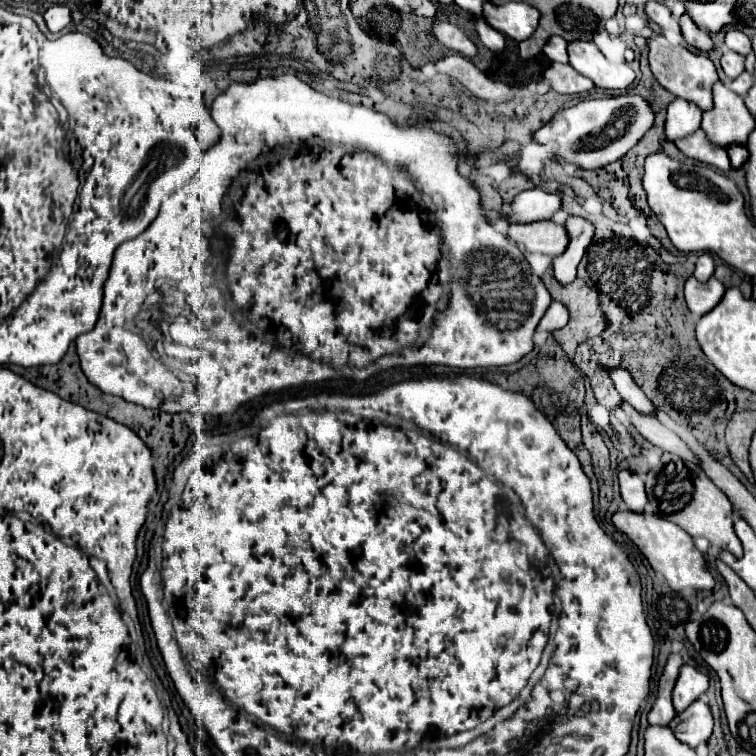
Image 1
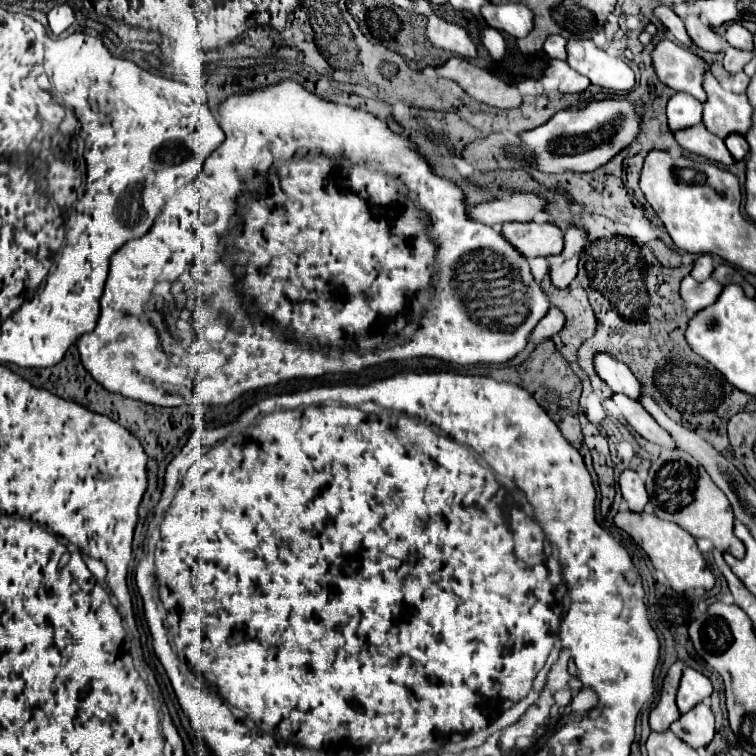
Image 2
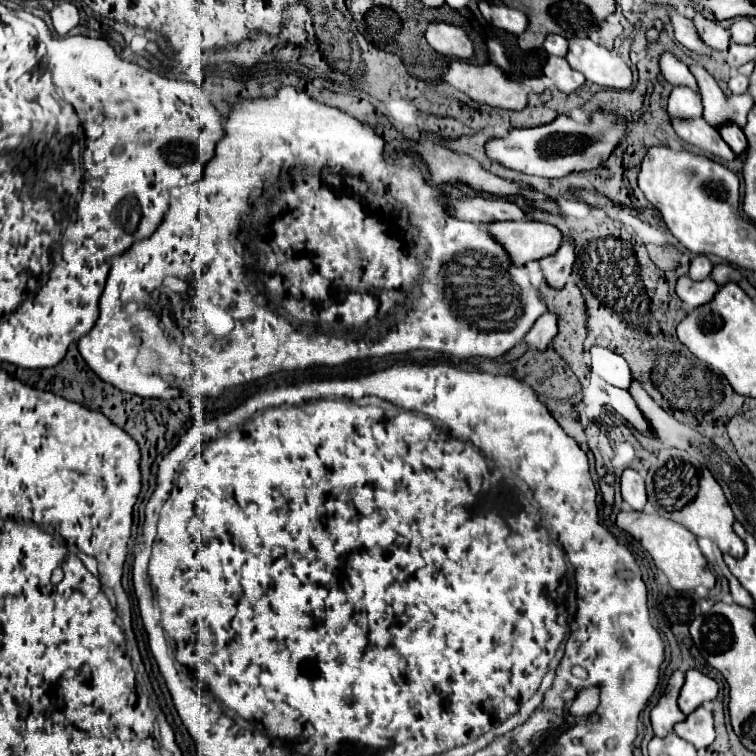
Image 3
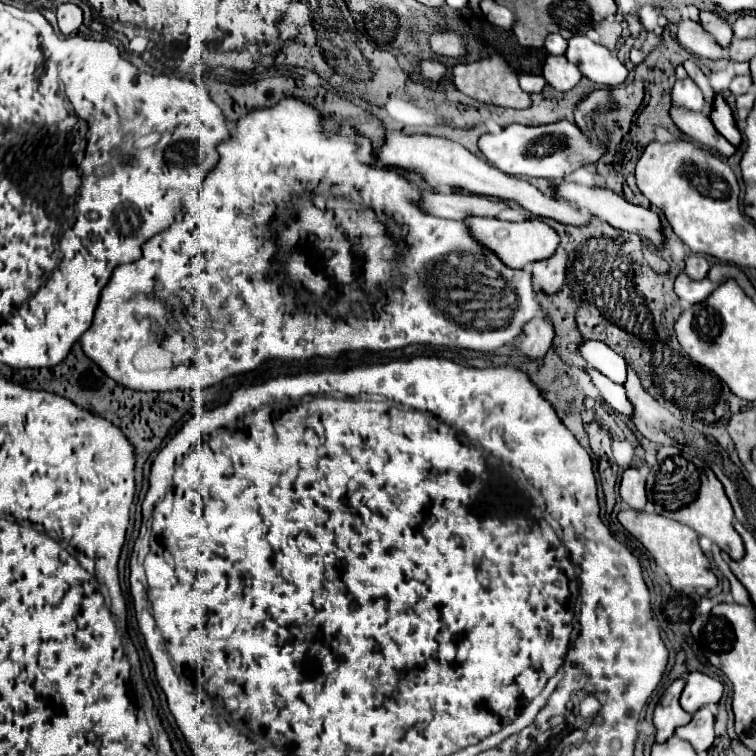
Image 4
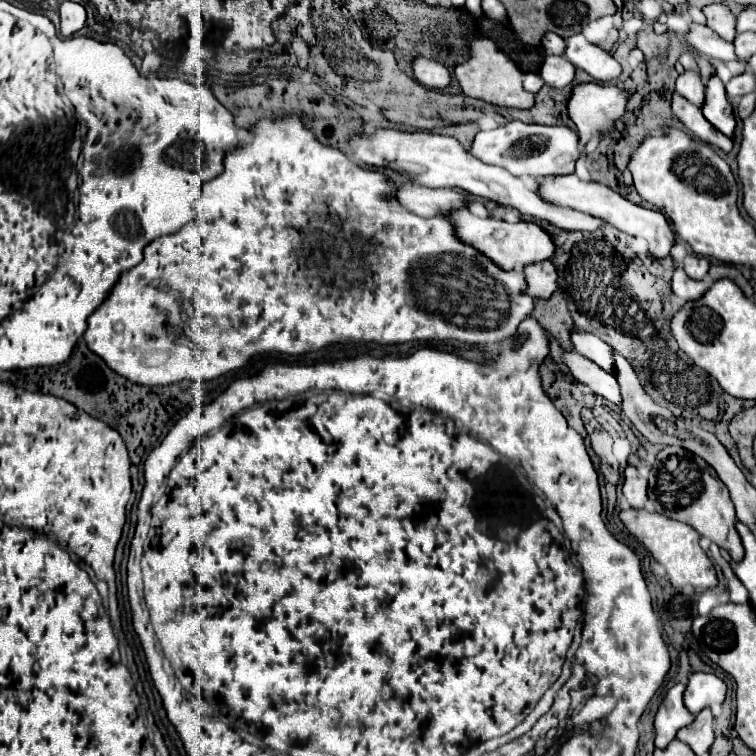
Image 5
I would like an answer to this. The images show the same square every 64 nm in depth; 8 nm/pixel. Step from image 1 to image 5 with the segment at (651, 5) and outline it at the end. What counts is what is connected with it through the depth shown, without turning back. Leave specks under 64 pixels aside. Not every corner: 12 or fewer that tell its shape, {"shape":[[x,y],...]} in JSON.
{"shape":[[694,24],[688,46],[712,60],[740,60],[732,42]]}

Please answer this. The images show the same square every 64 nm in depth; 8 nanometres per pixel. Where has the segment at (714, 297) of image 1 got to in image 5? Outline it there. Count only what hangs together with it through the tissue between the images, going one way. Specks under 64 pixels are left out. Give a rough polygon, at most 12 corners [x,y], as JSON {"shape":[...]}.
{"shape":[[675,264],[672,290],[682,300],[696,300],[708,290],[708,282],[688,278]]}

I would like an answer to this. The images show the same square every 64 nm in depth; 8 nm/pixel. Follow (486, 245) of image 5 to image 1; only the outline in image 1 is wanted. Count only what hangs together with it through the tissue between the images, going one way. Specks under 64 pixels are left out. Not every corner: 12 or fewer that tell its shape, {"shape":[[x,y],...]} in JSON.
{"shape":[[510,224],[508,238],[526,252],[560,256],[568,246],[564,226]]}

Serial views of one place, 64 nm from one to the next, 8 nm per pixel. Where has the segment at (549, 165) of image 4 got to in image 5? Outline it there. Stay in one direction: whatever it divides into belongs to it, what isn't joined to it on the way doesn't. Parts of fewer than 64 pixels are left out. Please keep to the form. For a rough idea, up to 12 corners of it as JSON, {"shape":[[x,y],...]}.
{"shape":[[508,122],[470,154],[514,176],[572,174],[574,130]]}

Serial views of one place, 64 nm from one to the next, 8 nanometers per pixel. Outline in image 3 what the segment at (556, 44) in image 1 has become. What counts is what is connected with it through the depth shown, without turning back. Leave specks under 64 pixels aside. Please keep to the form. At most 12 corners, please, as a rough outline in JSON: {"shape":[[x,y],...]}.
{"shape":[[550,34],[542,48],[549,56],[566,56],[568,40]]}

